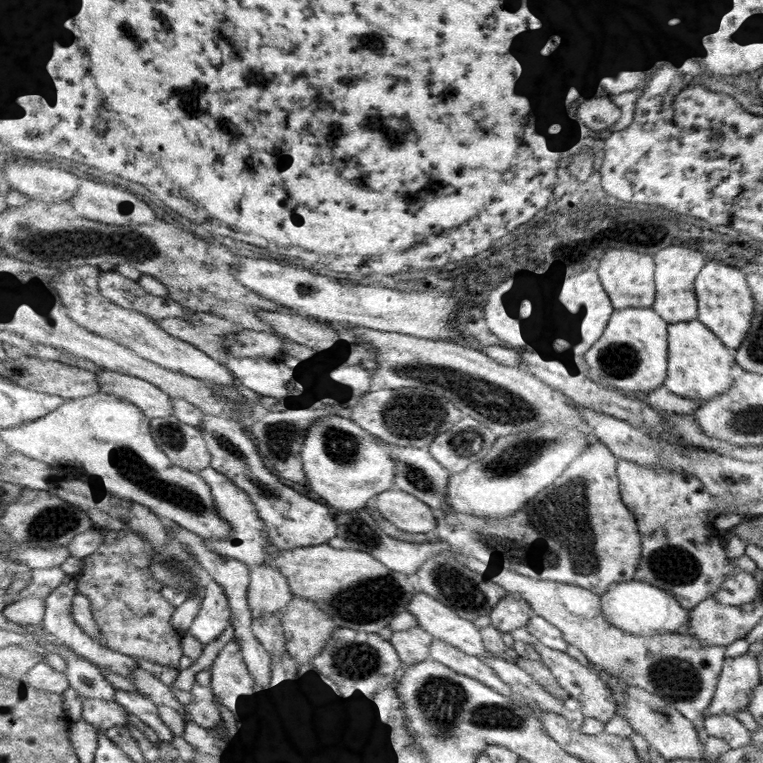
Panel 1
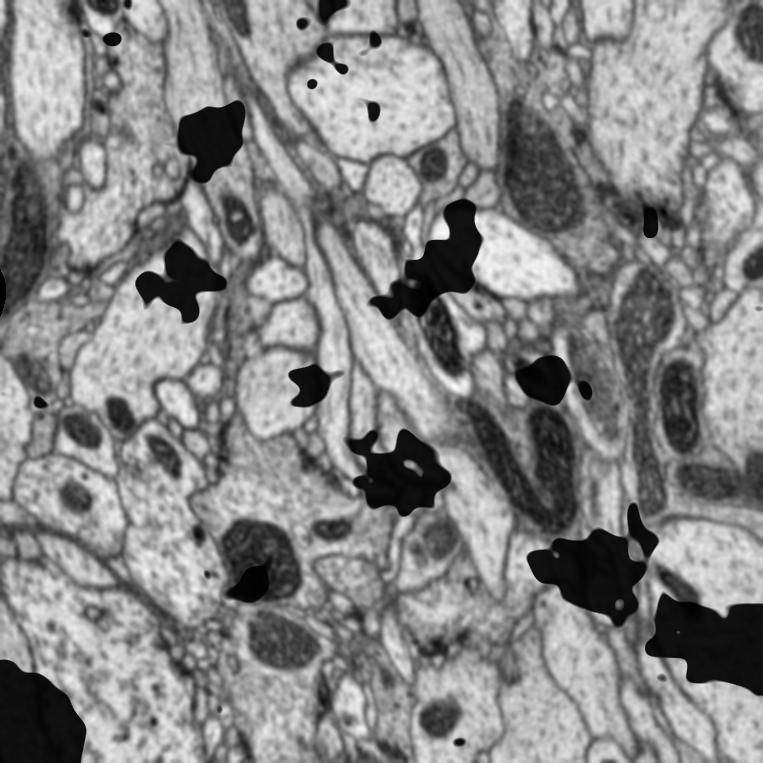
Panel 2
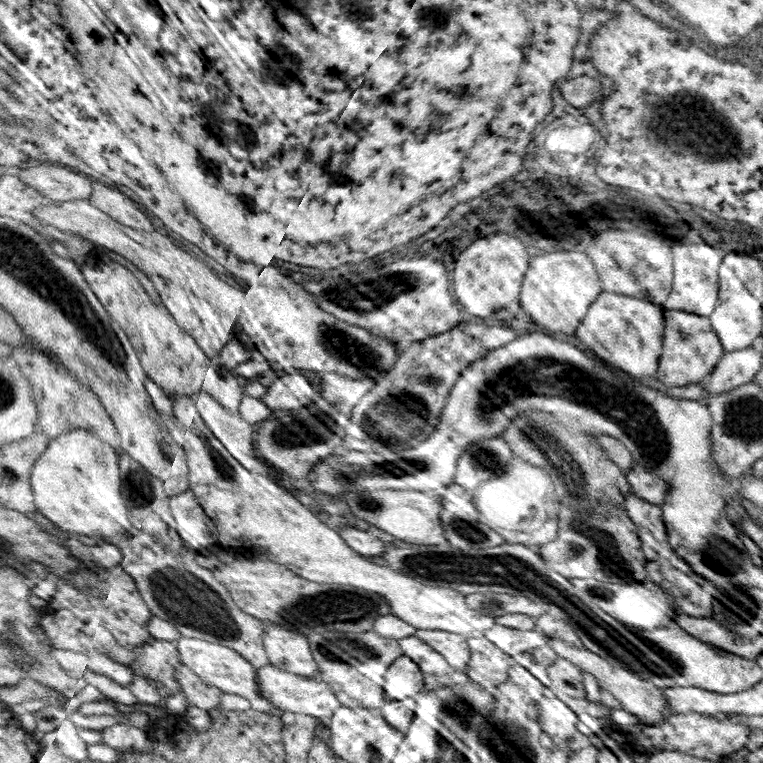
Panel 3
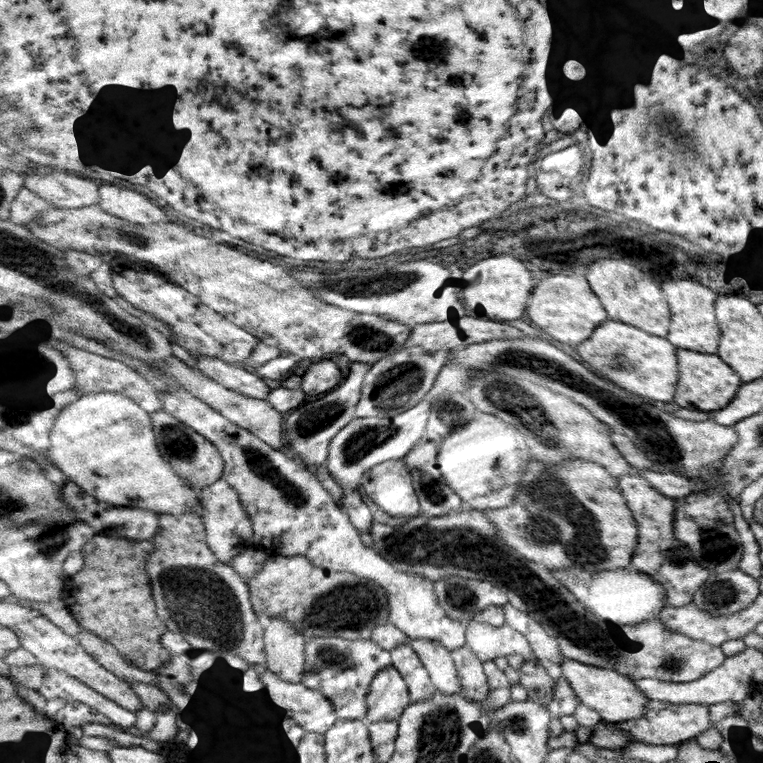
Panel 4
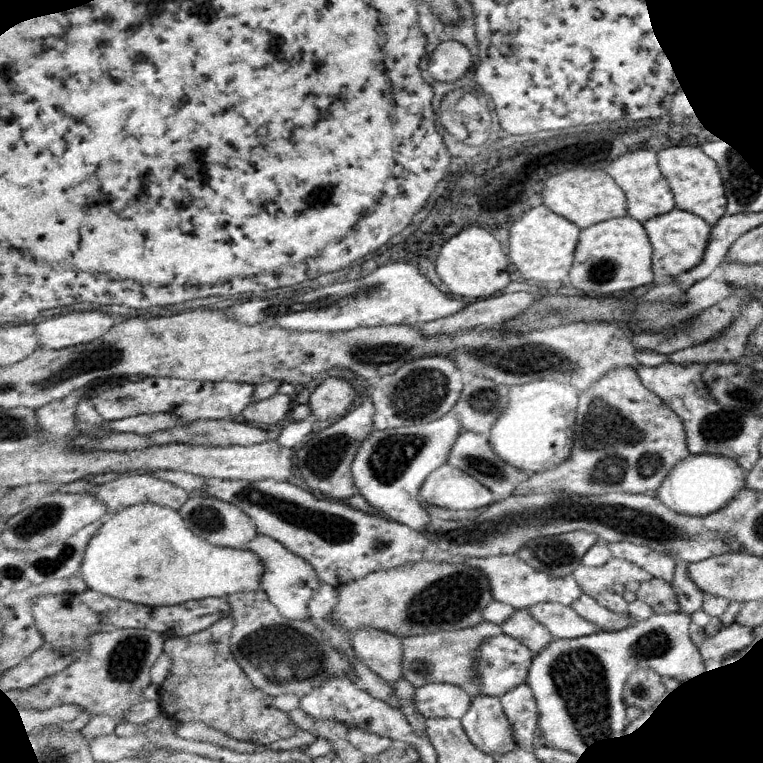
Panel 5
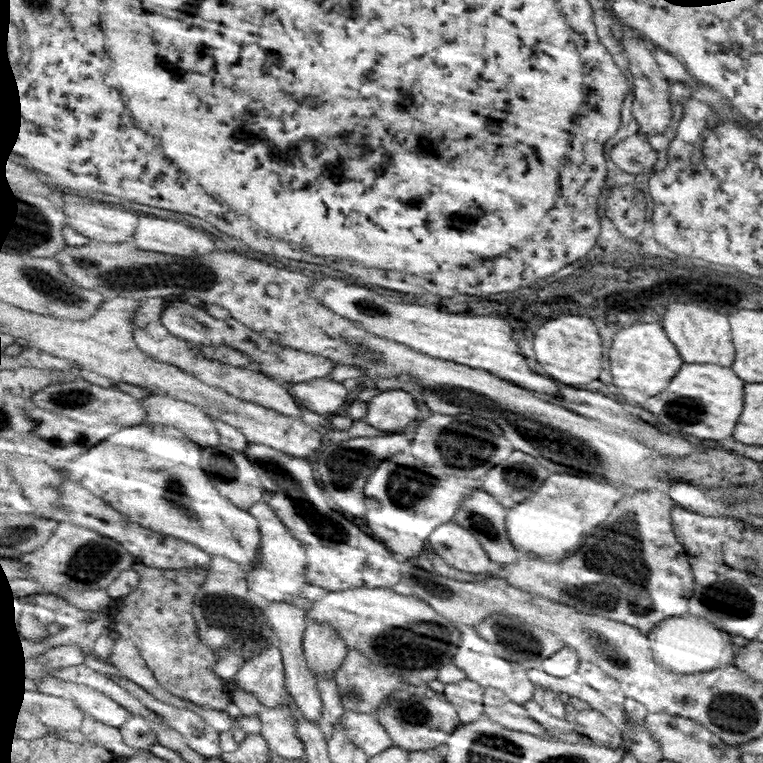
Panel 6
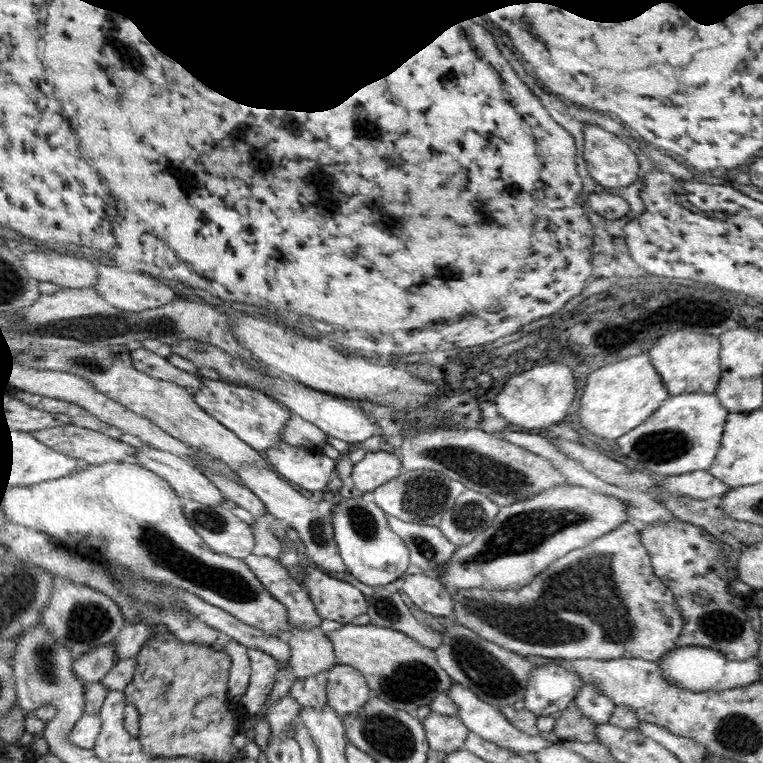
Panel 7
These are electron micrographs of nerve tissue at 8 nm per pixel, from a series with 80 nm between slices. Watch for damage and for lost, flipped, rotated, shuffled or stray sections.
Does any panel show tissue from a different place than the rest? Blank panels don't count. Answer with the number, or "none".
2

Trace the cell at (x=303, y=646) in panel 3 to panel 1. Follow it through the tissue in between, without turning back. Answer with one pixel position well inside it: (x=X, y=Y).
(x=270, y=592)

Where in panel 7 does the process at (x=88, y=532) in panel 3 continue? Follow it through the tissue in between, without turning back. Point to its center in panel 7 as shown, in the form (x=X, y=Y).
(x=131, y=515)

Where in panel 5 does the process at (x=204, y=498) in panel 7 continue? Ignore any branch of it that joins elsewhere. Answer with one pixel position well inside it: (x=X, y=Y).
(x=118, y=494)

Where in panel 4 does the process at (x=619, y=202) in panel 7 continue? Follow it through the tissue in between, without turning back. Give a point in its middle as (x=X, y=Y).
(x=570, y=115)

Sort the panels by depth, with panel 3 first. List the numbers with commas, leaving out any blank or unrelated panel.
3, 4, 5, 6, 1, 7

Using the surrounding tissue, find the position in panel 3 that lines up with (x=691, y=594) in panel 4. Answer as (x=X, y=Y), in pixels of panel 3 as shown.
(x=710, y=600)

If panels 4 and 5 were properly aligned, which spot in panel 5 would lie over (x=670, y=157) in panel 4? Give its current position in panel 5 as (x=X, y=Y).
(x=570, y=66)

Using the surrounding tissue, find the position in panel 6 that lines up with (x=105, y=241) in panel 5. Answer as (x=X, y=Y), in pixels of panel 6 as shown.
(x=244, y=176)

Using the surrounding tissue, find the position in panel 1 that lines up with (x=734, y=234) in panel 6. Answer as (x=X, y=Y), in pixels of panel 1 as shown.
(x=677, y=179)

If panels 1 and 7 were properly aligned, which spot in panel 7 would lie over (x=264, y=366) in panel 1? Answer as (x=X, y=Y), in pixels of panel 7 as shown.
(x=303, y=460)

